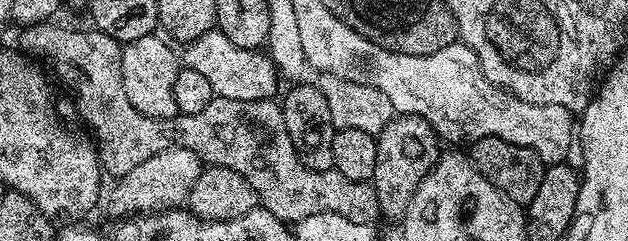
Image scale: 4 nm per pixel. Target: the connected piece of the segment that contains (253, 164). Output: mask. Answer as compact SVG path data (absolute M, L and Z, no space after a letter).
M49 21L46 23L35 23L32 27L25 27L19 33L20 44L18 44L21 52L27 53L29 56L36 57L36 54L49 55L52 58L52 67L56 70L56 75L65 83L66 86L72 87L72 95L76 98L76 111L84 118L86 126L92 130L91 138L94 140L96 150L100 157L101 168L105 172L108 171L112 177L119 177L130 173L130 169L134 169L134 165L142 165L142 161L146 161L150 157L154 157L154 153L158 153L165 147L185 147L194 152L197 157L205 164L214 167L225 167L226 169L234 169L234 173L242 173L242 177L246 177L246 181L250 181L250 185L254 189L259 206L266 208L270 213L274 213L274 217L278 217L283 223L295 225L302 222L306 217L314 217L318 213L338 213L338 217L346 217L346 221L358 221L359 223L375 224L381 218L380 206L378 205L378 197L373 189L371 182L359 183L358 181L350 181L350 177L342 177L342 173L338 173L335 169L330 171L311 171L306 169L306 165L302 165L300 160L296 158L296 150L290 141L290 133L286 133L286 125L284 124L284 113L279 102L272 99L259 99L258 101L234 101L233 99L221 99L214 97L210 101L210 105L206 105L206 109L201 109L199 113L193 115L176 114L172 119L155 119L154 117L146 117L146 113L138 113L138 109L134 109L134 105L130 105L130 100L126 98L126 89L122 89L122 53L124 48L122 44L114 37L110 37L106 33L95 29L89 31L67 31L64 27L55 27L55 22Z

